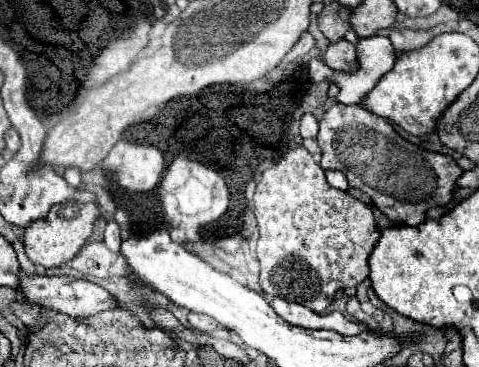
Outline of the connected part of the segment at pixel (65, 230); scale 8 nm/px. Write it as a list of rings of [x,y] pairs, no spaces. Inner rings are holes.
[[[62,203],[62,205],[54,205],[48,213],[46,219],[42,221],[34,221],[34,225],[28,225],[24,229],[24,249],[26,255],[32,263],[42,265],[42,267],[58,267],[68,263],[70,259],[76,257],[76,253],[80,251],[82,245],[86,245],[86,241],[92,235],[94,223],[100,217],[100,209],[96,203]]]

